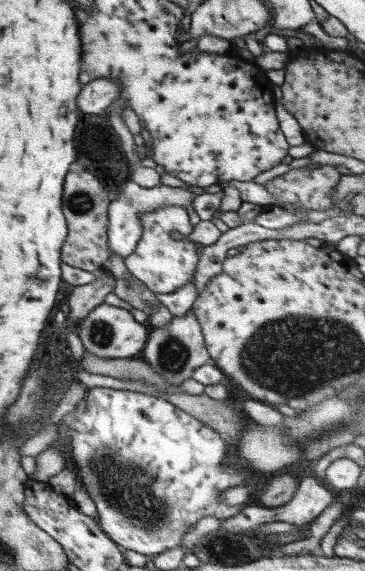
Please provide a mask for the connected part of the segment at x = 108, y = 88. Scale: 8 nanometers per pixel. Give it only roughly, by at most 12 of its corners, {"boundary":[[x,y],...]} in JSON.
{"boundary":[[111,77],[93,78],[77,97],[81,114],[99,115],[120,97]]}

